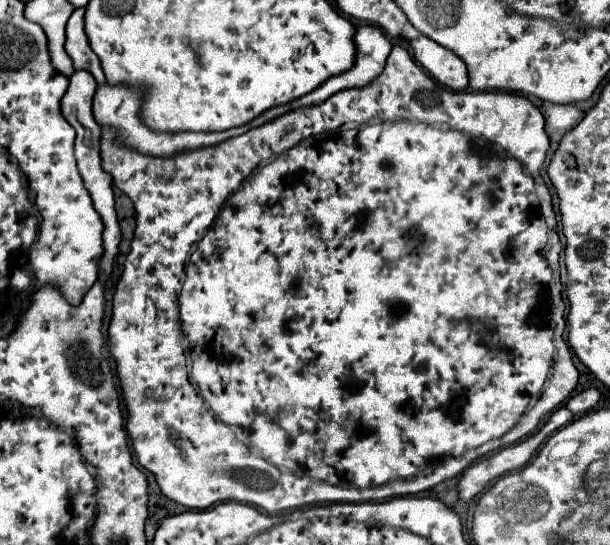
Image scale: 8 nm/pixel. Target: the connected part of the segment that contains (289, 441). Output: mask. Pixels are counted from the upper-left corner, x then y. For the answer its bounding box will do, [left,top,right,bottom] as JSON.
[101,45,579,513]

